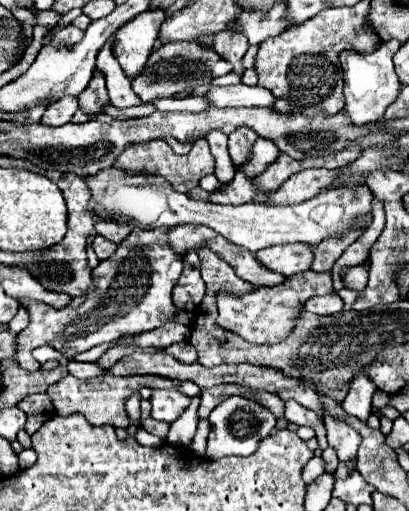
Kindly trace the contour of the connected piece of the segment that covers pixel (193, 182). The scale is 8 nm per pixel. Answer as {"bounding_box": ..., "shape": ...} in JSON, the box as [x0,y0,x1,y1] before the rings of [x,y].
{"bounding_box":[114,141,214,193],"shape":[[[160,141],[130,145],[128,149],[124,149],[124,153],[116,159],[114,165],[124,169],[128,175],[140,175],[140,173],[158,175],[166,179],[176,191],[182,191],[182,193],[188,193],[190,189],[194,189],[204,175],[214,173],[214,157],[210,153],[208,143],[194,143],[188,155],[176,155],[168,143],[160,143]]]}

